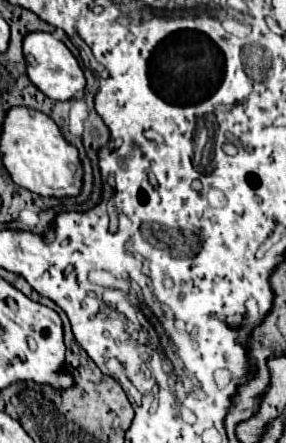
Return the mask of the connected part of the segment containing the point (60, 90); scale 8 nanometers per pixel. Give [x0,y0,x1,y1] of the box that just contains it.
[24,33,86,101]

